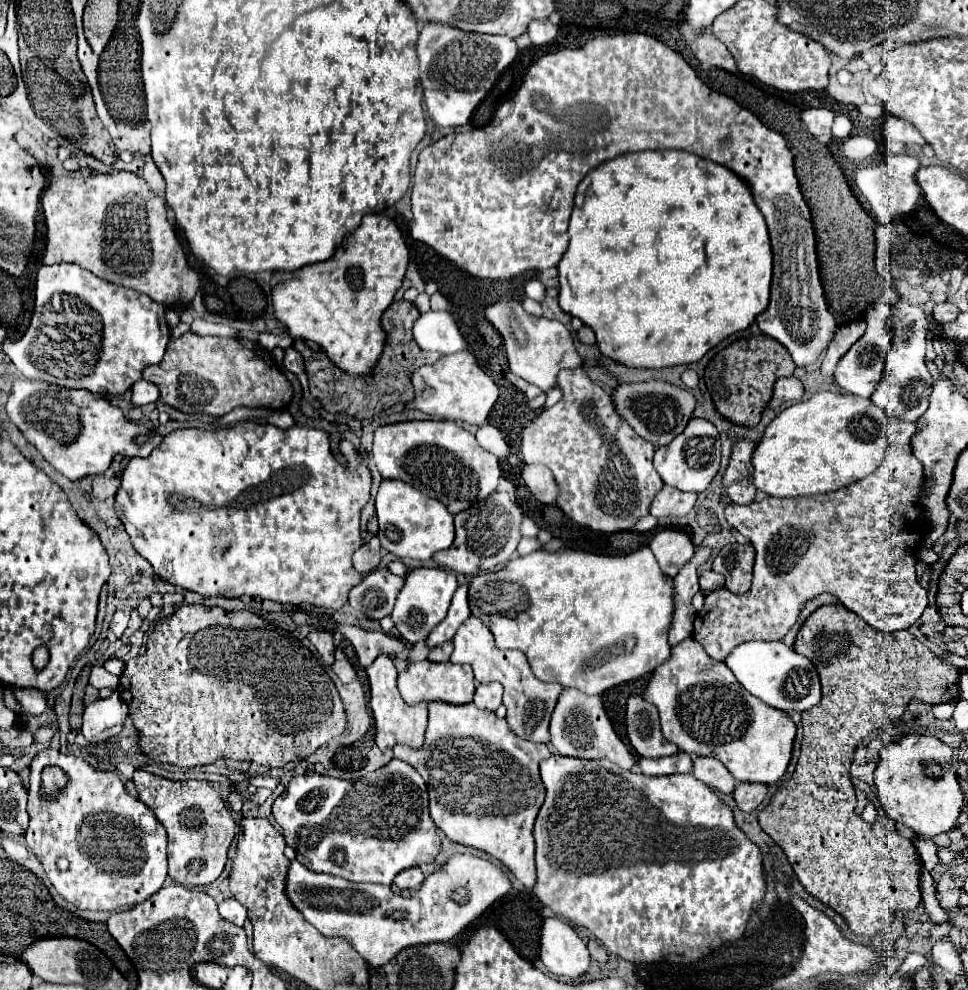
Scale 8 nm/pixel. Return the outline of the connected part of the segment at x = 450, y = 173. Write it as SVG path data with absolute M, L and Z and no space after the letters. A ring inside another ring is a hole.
M619 33L613 37L597 37L597 39L589 39L583 47L579 49L561 49L555 53L547 53L543 55L537 63L533 63L523 79L523 85L519 87L517 95L509 101L505 101L493 121L481 129L473 127L473 125L461 125L457 127L453 133L445 135L443 139L431 143L429 147L425 147L419 155L417 167L415 167L415 189L411 193L411 205L415 211L415 219L411 225L411 235L417 241L427 243L429 247L433 247L437 253L441 253L443 257L447 257L449 261L453 261L459 269L479 277L479 279L511 279L521 275L523 271L543 271L549 267L555 267L567 245L567 225L569 225L569 217L573 211L573 197L577 191L579 181L597 165L601 165L601 161L613 159L617 155L623 153L633 153L633 151L645 151L645 149L685 149L689 153L695 153L699 157L711 159L719 165L725 165L727 169L735 171L735 175L739 175L751 189L753 199L759 207L759 211L763 213L767 227L769 227L769 237L771 237L771 247L773 247L773 283L771 283L771 303L767 307L765 313L761 313L757 317L757 323L761 327L761 331L769 337L773 337L775 341L779 341L791 355L791 359L795 361L797 367L807 367L811 363L815 363L815 359L819 357L819 353L829 345L829 341L833 339L835 331L837 331L837 323L835 317L827 311L827 303L825 303L825 295L823 295L823 285L819 279L819 263L817 263L817 253L815 253L815 233L813 233L813 225L811 225L811 213L809 207L801 195L797 177L795 177L795 169L793 169L793 153L787 147L783 135L767 129L749 109L741 107L737 101L709 89L699 77L697 73L691 69L689 63L685 63L685 59L675 53L671 47L667 47L665 43L661 43L659 39L645 35L645 33Z

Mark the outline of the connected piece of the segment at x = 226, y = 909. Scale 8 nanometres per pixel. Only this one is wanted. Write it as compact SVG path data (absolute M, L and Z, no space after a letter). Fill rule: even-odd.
M225 899L221 905L219 905L219 915L223 919L227 919L229 923L235 923L239 927L243 927L245 919L247 919L247 909L237 901L237 899Z

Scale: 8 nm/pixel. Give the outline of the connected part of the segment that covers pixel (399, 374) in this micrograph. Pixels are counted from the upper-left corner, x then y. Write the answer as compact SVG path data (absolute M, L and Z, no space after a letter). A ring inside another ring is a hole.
M393 301L387 311L383 313L383 327L387 331L387 343L383 349L383 355L369 377L355 377L349 373L343 373L335 367L335 363L329 361L329 357L323 351L313 351L309 349L303 341L295 341L293 347L303 355L305 359L305 371L309 375L309 389L315 399L323 405L325 411L329 413L347 413L353 415L355 419L373 419L377 413L383 409L393 407L395 403L403 401L409 403L413 401L413 385L411 385L411 373L419 369L425 363L433 363L439 359L439 353L427 353L419 349L419 345L413 339L413 323L419 317L419 311L413 303L409 301ZM379 373L379 379L377 379Z

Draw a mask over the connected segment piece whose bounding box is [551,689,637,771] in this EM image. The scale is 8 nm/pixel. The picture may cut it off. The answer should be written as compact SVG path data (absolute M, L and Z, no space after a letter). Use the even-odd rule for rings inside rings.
M579 689L561 691L555 711L551 715L551 745L559 755L577 757L577 759L609 759L625 771L637 763L627 745L615 733L601 697L585 695Z

